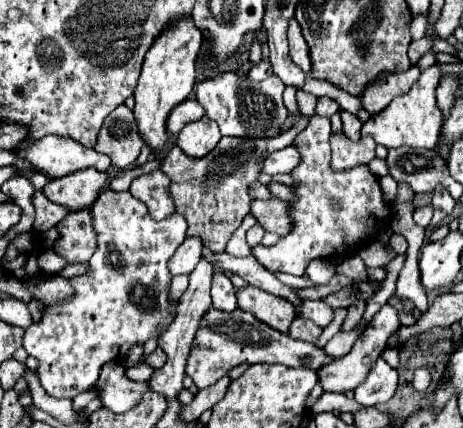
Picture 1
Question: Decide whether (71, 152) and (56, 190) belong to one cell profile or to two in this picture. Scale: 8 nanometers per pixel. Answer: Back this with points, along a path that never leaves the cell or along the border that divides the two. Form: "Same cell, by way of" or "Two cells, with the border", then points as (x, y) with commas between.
Two cells, with the border (51, 179), (64, 177), (69, 175), (69, 173), (86, 170), (86, 168), (91, 167), (99, 171), (110, 170)

